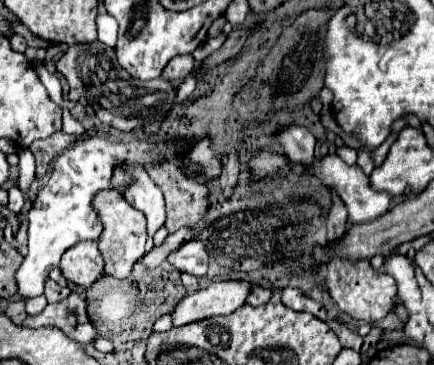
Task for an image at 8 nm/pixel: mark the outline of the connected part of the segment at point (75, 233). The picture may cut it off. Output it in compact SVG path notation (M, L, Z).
M94 135L94 137L86 137L82 141L78 141L76 145L72 145L70 149L66 149L66 153L62 153L54 165L52 165L52 175L48 179L48 183L40 189L32 211L30 211L30 227L28 227L28 255L24 257L18 273L16 273L16 281L18 281L18 293L22 295L22 299L30 299L36 295L42 295L44 291L44 281L48 277L48 273L58 267L58 261L62 257L62 253L80 243L80 241L88 241L88 239L98 239L102 233L102 223L98 221L90 201L94 197L96 191L100 189L108 189L110 187L110 173L112 167L116 163L152 163L152 161L160 161L166 157L176 157L176 155L188 155L192 163L196 163L198 167L202 167L206 171L208 177L216 177L220 175L220 161L218 157L210 151L210 141L202 139L194 145L186 145L186 143L168 143L166 147L158 149L154 143L148 141L130 141L130 143L116 143L116 141L108 141L102 135Z

